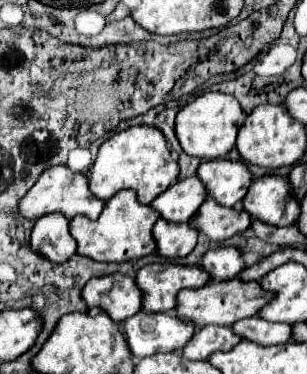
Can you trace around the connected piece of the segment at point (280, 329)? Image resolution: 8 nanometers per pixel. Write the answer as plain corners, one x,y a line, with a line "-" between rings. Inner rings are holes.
257,315
233,323
231,329
241,339
247,339
247,341
253,341
253,343
265,345
265,347
287,343
291,339
291,325
269,323
269,321
263,321
261,317
257,317

